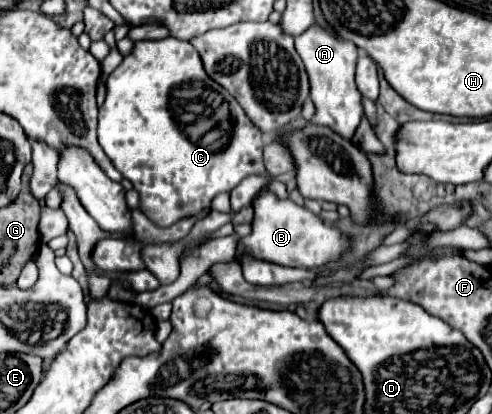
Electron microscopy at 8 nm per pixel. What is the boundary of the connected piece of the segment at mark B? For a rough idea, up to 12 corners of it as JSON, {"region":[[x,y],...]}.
{"region":[[264,186],[238,254],[322,268],[350,244]]}

